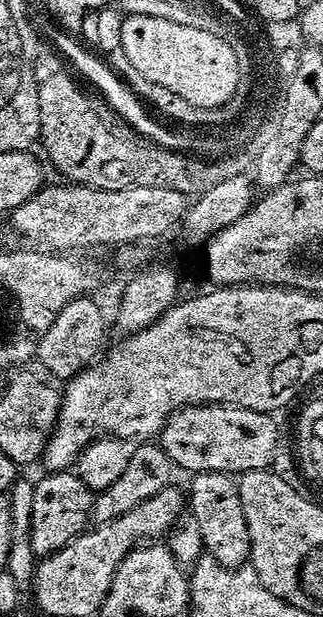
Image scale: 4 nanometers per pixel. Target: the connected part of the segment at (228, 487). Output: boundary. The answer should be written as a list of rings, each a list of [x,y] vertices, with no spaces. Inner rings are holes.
[[[200,473],[192,481],[195,482],[191,485],[191,497],[189,493],[189,513],[201,527],[204,550],[226,569],[246,566],[251,555],[251,536],[236,478],[225,473]]]

